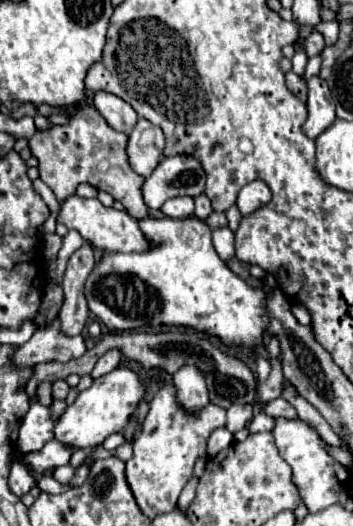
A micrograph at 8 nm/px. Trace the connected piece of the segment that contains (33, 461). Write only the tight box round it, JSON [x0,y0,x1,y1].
[22,441,76,473]

